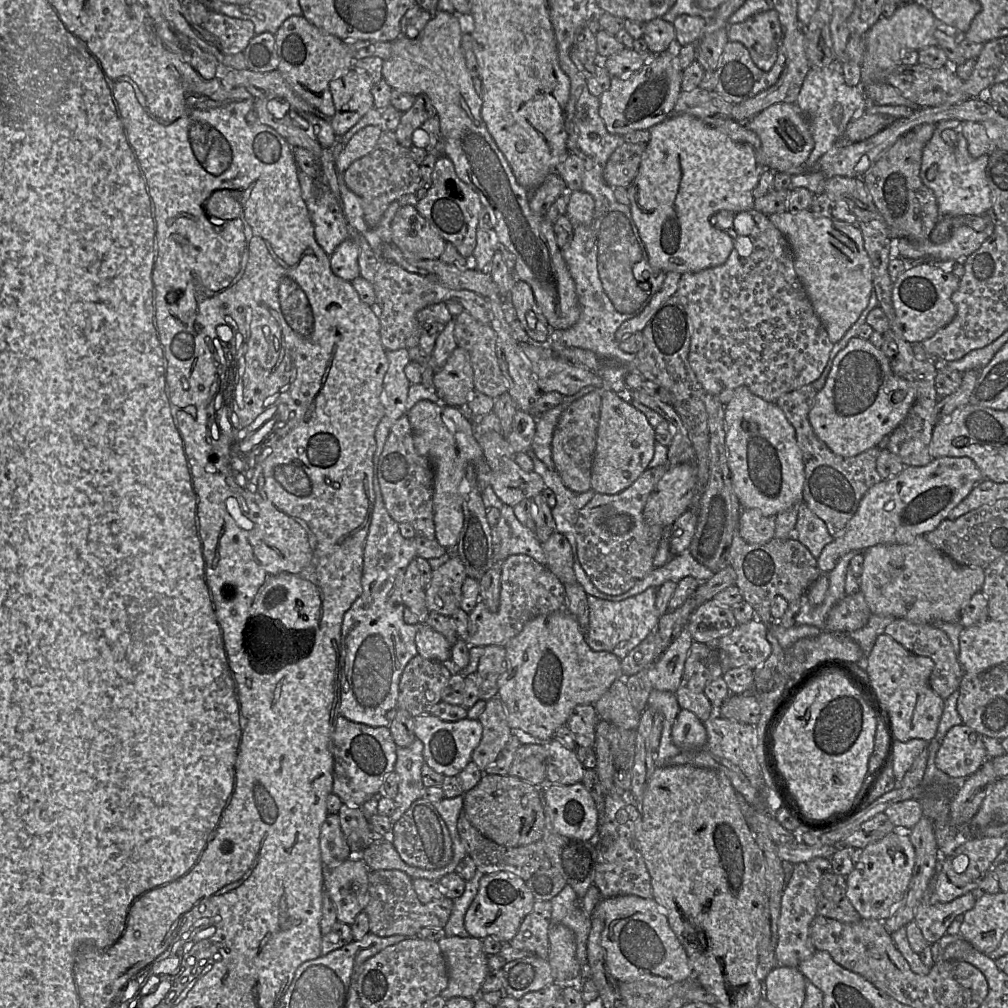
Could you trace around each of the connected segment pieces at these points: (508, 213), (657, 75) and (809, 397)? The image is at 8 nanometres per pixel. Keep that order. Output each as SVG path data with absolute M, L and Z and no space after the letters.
M437 11L426 26L419 31L416 38L400 35L391 42L391 55L383 63L383 80L400 93L415 97L425 94L429 97L435 108L444 139L443 155L452 161L457 176L479 195L483 207L494 214L494 237L515 256L515 276L531 287L536 303L550 328L568 329L578 321L580 316L574 280L562 255L562 249L558 247L553 224L547 217L540 217L532 212L530 191L516 180L508 161L496 145L481 117L482 98L475 91L461 46L464 31L465 23L456 13Z
M676 40L670 48L646 63L638 71L625 77L612 77L610 88L600 97L599 115L607 131L624 136L635 130L650 130L672 114L674 105L682 91L682 72L679 69L680 46Z
M808 384L783 394L775 403L794 427L797 443L802 451L805 471L803 501L825 522L829 533L835 538L853 517L868 489L883 480L876 469L881 449L876 446L853 457L842 457L833 453L815 435L808 419L817 392L813 385Z

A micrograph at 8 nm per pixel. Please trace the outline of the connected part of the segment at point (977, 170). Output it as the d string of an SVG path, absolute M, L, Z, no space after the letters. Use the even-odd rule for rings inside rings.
M958 120L937 123L931 139L924 146L922 152L919 175L924 185L933 191L940 217L984 215L992 210L991 190L985 176L989 155L973 158L969 154L967 140L961 132L960 125L961 122ZM946 129L955 131L957 136L955 147L947 145L941 138L941 133ZM934 164L938 165L938 173L933 180L928 180L927 170Z

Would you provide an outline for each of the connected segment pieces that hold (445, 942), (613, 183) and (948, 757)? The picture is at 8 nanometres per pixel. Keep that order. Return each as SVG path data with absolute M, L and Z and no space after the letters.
M445 936L437 942L448 970L448 986L440 996L445 1000L458 996L477 998L490 971L482 940L471 936Z
M624 142L608 159L603 177L612 188L629 186L635 179L647 143L631 144Z
M961 724L948 730L935 758L936 767L955 781L974 774L988 759L982 735Z

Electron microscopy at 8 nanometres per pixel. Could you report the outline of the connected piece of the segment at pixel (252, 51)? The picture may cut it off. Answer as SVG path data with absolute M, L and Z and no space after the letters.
M264 32L255 34L243 50L247 68L255 72L278 70L279 58L274 34Z

